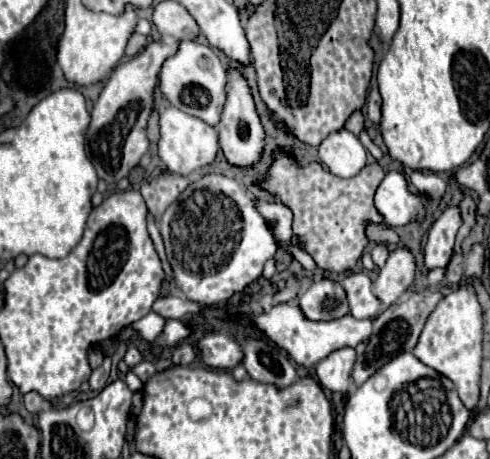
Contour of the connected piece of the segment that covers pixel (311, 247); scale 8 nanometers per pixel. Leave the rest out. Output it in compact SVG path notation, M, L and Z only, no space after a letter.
M277 154L277 162L273 162L263 188L293 210L293 232L303 240L305 250L315 258L317 266L331 272L345 272L355 268L363 248L369 244L365 222L383 222L373 206L373 196L383 176L385 172L379 164L368 164L359 174L345 180L327 172L323 166L311 164L307 168L299 168L289 156Z

